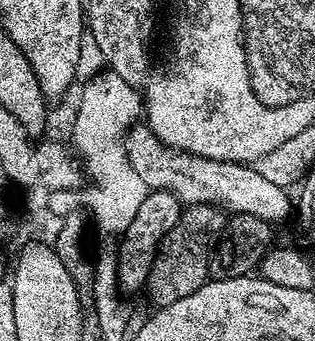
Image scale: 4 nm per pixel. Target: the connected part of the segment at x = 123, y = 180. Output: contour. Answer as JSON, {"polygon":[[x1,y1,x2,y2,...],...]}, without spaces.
{"polygon":[[110,71,89,78,82,88,79,110,75,113,75,126,71,129,71,137,75,140,73,149,81,158,86,176,95,180,86,189,88,188,87,197,91,200,91,209,95,212,95,221,99,224,100,231,107,237,119,239,129,223,133,223,133,215,137,215,137,207,141,207,149,191,145,179,141,179,141,175,137,175,129,163,123,146,127,130,140,120,144,112,145,101,134,86,125,83,121,75]]}

